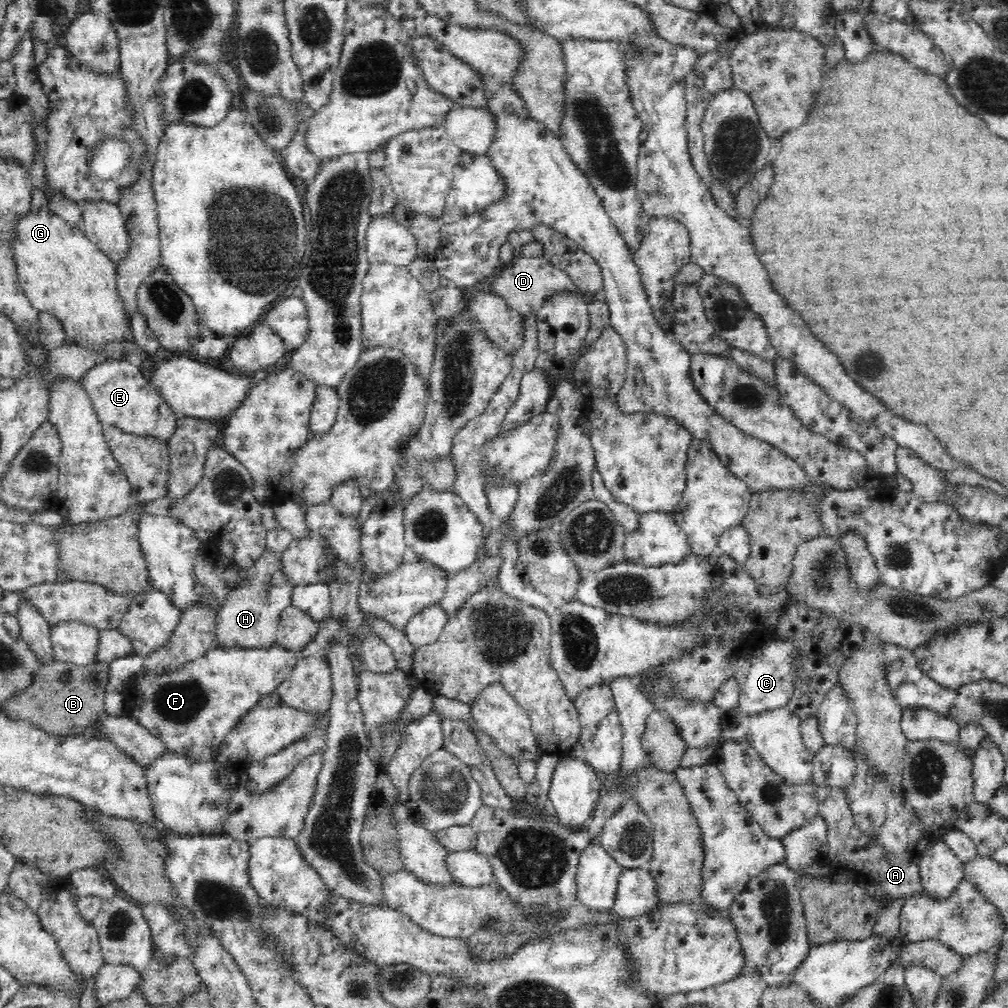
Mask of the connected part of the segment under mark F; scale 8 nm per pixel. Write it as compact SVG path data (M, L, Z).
M329 616L320 620L320 632L301 654L286 650L278 644L272 647L244 648L238 645L214 645L203 655L194 657L184 664L178 665L175 669L144 669L131 676L123 688L123 695L126 699L126 712L138 718L156 738L165 744L169 751L187 756L197 761L212 761L217 755L217 748L220 746L224 736L236 724L240 717L252 708L257 700L260 700L264 693L269 693L278 688L279 684L291 674L295 662L301 656L308 653L314 655L326 655L328 652L328 637L336 633L342 643L347 646L347 634L345 630Z

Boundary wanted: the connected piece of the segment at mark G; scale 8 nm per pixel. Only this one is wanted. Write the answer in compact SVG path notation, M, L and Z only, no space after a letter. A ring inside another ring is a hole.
M48 206L39 210L32 208L28 212L20 213L13 218L10 226L4 227L9 227L11 234L7 242L9 244L7 250L11 254L19 286L32 305L39 308L42 313L52 314L64 324L68 343L105 348L107 358L126 360L122 357L122 350L134 348L131 345L132 338L129 338L133 334L130 334L124 309L116 295L115 262L86 236L83 227L64 220L64 217L60 217ZM122 341L126 343L126 347L122 347Z

